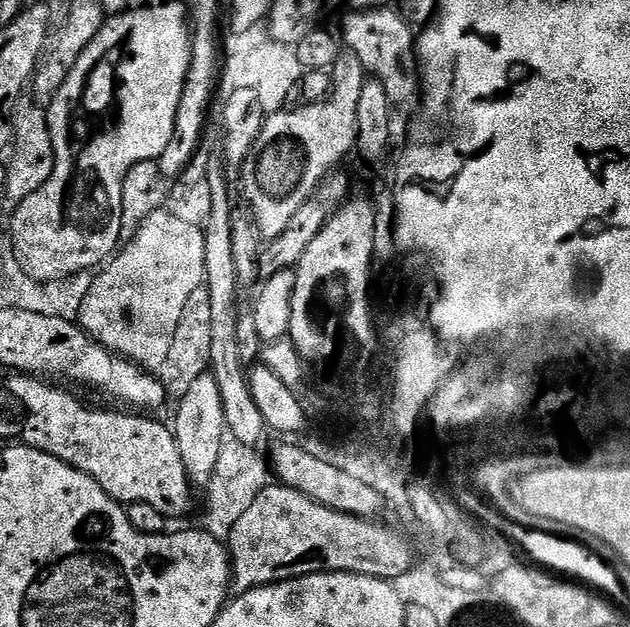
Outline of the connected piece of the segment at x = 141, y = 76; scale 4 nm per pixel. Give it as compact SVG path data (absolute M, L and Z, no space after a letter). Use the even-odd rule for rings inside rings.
M152 4L142 8L134 8L130 12L113 15L104 24L97 36L85 46L75 64L61 82L61 88L53 96L52 104L46 108L50 138L53 150L56 151L56 165L53 168L56 176L50 178L40 189L36 189L11 213L12 240L10 246L16 251L16 263L20 272L25 272L34 281L49 281L69 278L79 272L92 272L99 269L121 247L122 241L122 190L126 182L126 174L131 168L141 164L143 160L156 160L170 146L170 138L174 138L176 115L180 109L180 99L184 83L188 77L188 67L192 61L192 34L187 7L180 4Z

